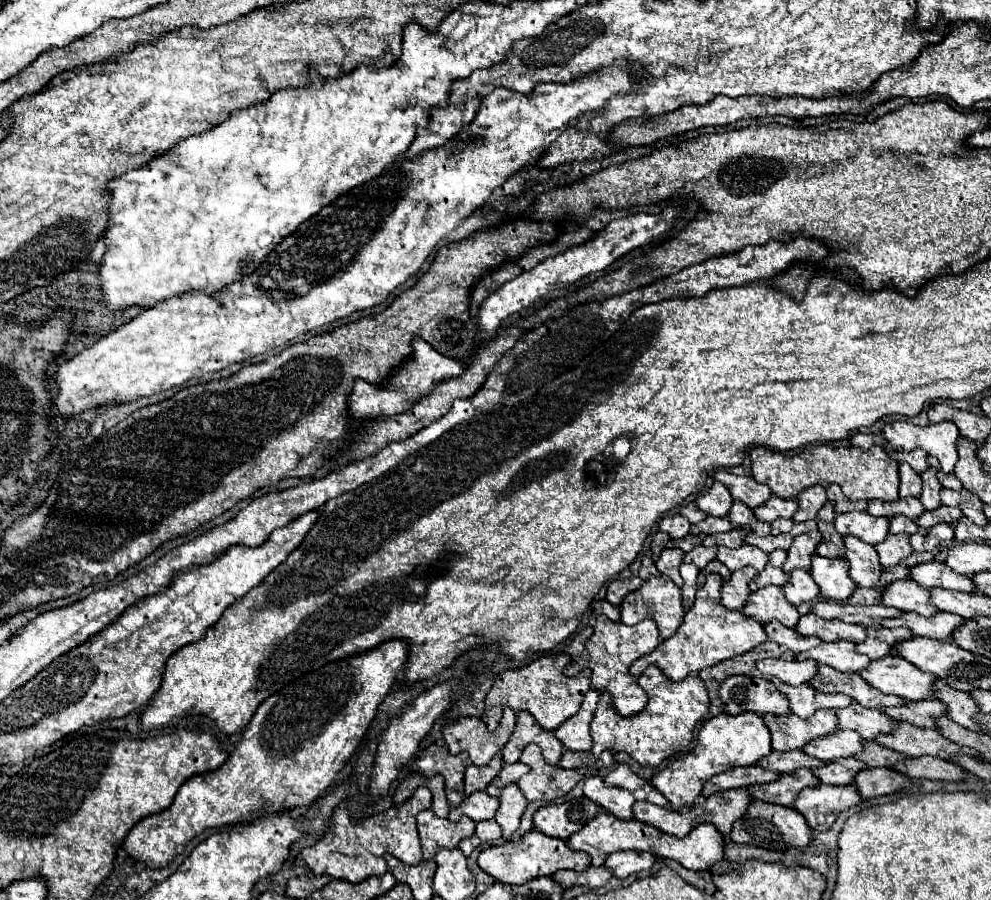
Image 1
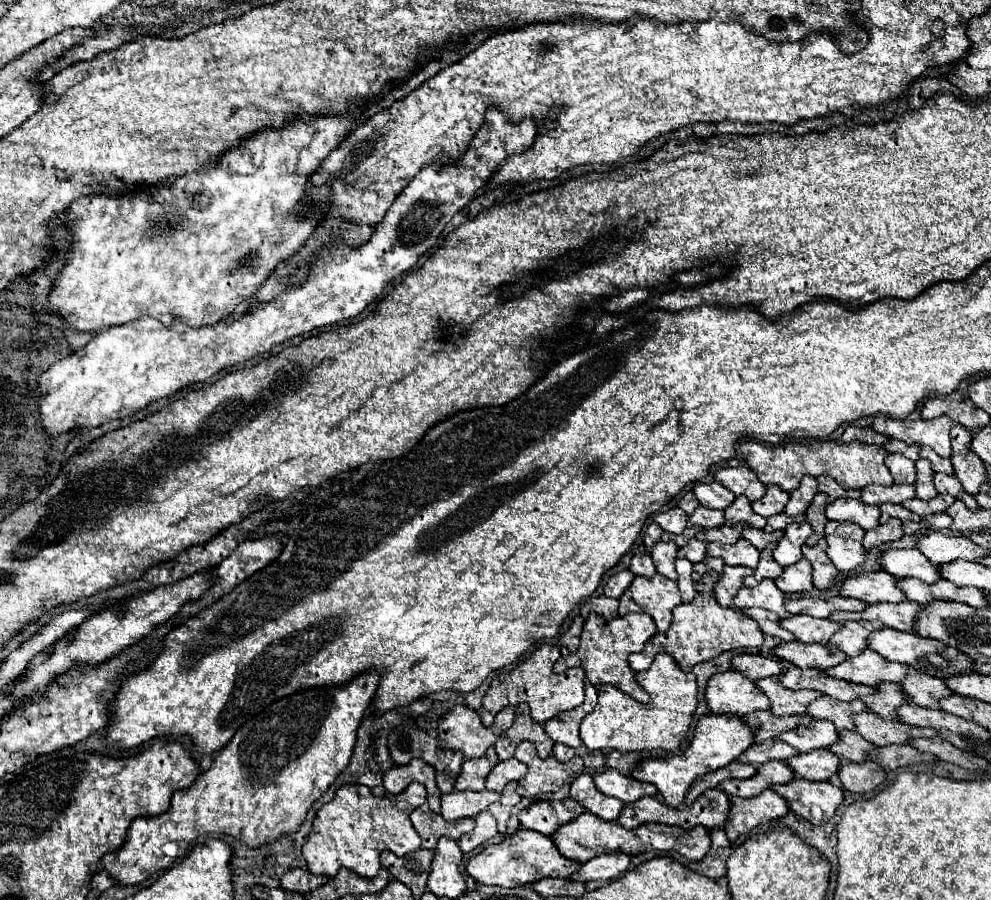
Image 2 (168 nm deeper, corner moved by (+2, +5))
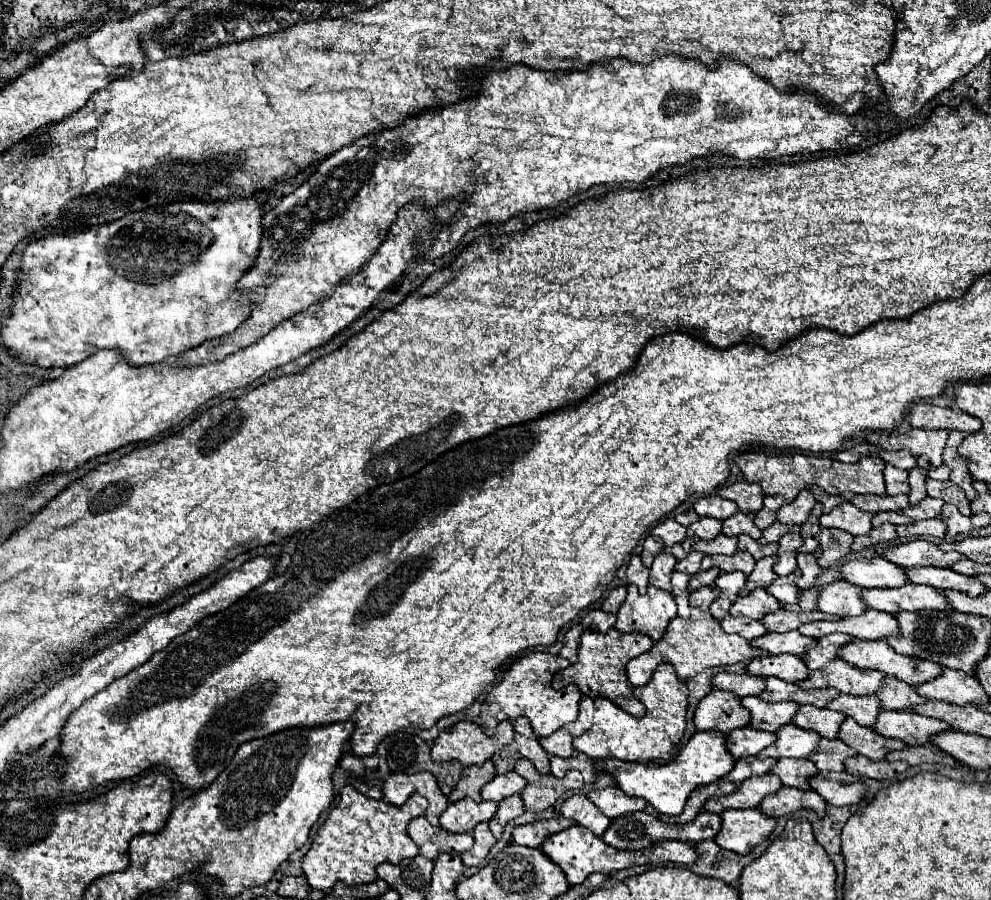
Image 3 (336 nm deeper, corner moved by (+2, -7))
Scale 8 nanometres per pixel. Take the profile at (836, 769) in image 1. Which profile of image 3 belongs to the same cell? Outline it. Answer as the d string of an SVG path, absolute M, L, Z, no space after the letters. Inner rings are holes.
M779 759L769 773L777 775L785 787L797 787L807 791L811 789L809 779L817 775L817 767L809 759Z

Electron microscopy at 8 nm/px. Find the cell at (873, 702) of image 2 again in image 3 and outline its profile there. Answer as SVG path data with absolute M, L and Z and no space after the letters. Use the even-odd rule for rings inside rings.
M839 695L829 703L829 709L839 711L843 715L853 717L863 727L873 727L881 707L875 695L865 697L853 697L853 695Z

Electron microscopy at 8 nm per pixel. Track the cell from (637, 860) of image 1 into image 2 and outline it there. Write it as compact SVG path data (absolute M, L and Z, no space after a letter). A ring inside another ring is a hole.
M609 853L609 855L597 855L591 861L583 863L577 873L571 875L575 881L593 881L593 879L617 879L621 877L631 863L631 855L625 853Z

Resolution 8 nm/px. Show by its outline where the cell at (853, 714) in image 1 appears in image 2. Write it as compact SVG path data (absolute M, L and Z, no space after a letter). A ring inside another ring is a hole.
M829 695L819 697L817 701L813 701L813 705L809 705L807 715L815 717L815 719L829 719L835 723L835 727L839 731L849 729L853 731L853 715L855 713L863 713L867 711L867 705L861 699L853 699L853 701L837 701Z

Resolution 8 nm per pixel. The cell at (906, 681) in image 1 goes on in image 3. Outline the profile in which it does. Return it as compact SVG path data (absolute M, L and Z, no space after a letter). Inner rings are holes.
M833 659L831 665L825 665L825 669L811 671L805 681L799 681L797 685L801 689L823 689L823 687L835 687L841 693L847 695L869 695L875 693L883 683L883 673L879 671L865 671L853 665L847 665L843 659Z

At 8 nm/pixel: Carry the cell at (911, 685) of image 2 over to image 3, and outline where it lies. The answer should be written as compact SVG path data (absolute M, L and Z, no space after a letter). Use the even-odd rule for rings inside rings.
M885 677L881 689L875 693L881 701L883 709L901 709L911 711L915 705L923 703L925 697L921 697L915 687L907 685L905 681L897 681L895 677Z

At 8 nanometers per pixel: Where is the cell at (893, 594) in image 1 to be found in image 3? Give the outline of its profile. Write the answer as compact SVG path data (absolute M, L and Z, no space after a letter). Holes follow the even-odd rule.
M835 581L819 589L817 609L837 617L849 617L861 615L867 607L861 601L861 587L851 585L847 581Z

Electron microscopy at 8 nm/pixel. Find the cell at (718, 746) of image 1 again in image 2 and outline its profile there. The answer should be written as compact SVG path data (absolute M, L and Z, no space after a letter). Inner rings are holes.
M709 713L709 715L703 715L699 719L699 723L695 727L693 741L683 755L669 757L669 759L649 759L649 761L641 763L639 767L635 767L631 775L637 777L639 781L653 783L669 807L679 807L685 801L689 787L697 777L737 761L739 755L753 745L753 741L755 741L753 727L745 725L743 717L737 717L731 713L727 713L727 715Z

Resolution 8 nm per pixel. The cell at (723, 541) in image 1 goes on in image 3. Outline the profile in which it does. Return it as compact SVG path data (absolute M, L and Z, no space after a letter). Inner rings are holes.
M721 533L711 541L697 541L693 549L703 555L733 555L737 551L737 537L727 537Z

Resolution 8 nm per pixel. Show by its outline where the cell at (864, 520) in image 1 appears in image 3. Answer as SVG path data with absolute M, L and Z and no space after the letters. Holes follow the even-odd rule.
M841 503L831 513L825 513L819 523L821 527L837 527L851 535L865 535L871 531L871 513L859 511L853 503Z

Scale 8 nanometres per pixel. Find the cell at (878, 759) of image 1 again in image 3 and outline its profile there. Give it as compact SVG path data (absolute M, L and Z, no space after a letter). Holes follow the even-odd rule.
M821 739L817 745L817 753L815 757L811 757L809 761L813 761L817 765L817 769L823 771L843 771L845 765L843 761L847 757L857 755L857 751L853 751L851 747L847 747L843 741L839 739Z

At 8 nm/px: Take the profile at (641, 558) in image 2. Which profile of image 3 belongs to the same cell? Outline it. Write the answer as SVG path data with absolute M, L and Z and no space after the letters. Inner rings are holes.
M633 555L627 565L627 581L639 587L639 593L645 593L649 585L649 569L641 563L639 555Z

